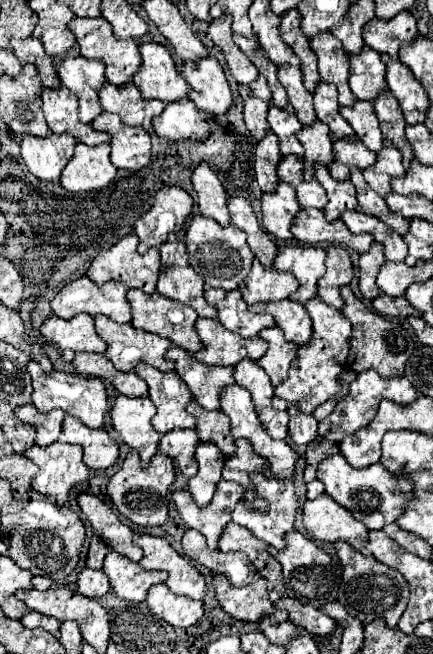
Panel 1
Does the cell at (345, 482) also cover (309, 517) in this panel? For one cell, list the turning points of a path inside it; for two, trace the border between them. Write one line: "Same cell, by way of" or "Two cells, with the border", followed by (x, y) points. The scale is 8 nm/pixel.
Two cells, with the border (325, 491), (340, 506), (344, 506), (344, 508), (352, 512), (352, 516), (355, 516), (356, 520), (364, 524), (369, 531)

